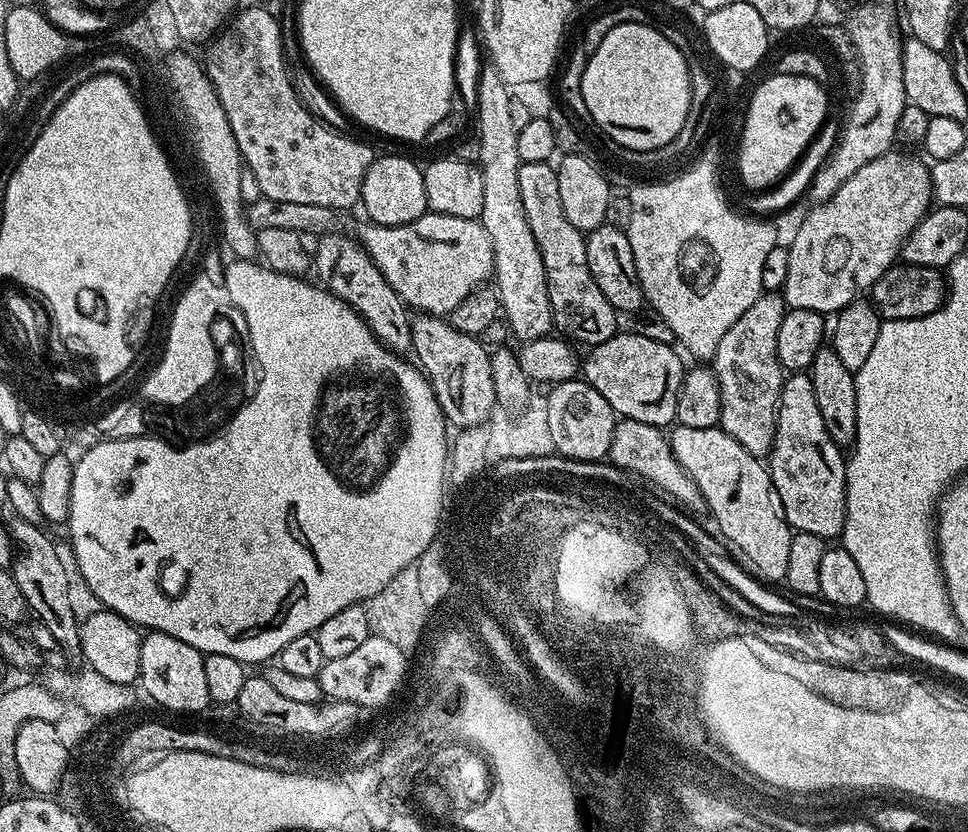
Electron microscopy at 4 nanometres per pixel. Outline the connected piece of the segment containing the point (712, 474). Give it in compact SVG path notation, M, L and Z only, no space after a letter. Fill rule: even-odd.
M684 425L673 427L670 432L670 443L674 458L678 458L678 462L688 471L690 478L694 478L698 490L702 490L707 511L712 511L712 516L716 519L715 531L723 537L727 547L739 557L743 567L757 580L769 586L779 585L786 574L793 529L788 527L788 519L784 517L782 510L782 498L778 498L778 490L774 486L772 475L768 473L765 461L750 454L746 446L734 442L734 438L730 438L730 434L726 434L719 426L708 429L694 429Z

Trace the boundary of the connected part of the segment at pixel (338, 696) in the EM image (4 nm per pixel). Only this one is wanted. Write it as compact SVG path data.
M369 635L358 650L342 658L325 660L320 668L319 682L323 695L329 701L355 704L357 709L380 708L400 688L404 671L408 668L409 657L398 646L386 642L386 638Z

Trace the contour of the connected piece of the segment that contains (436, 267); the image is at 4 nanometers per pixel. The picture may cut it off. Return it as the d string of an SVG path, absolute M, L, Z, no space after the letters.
M429 210L422 218L402 226L387 228L364 222L354 236L374 266L378 266L392 291L405 305L417 304L420 310L451 309L454 304L452 292L473 292L493 275L492 240L479 220L454 218Z

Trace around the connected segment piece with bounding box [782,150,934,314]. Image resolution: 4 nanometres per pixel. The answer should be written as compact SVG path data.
M893 150L882 154L878 158L874 158L874 162L866 162L866 166L862 166L862 170L846 178L846 182L842 182L842 186L838 186L838 190L834 190L834 194L828 200L819 201L804 216L804 221L796 228L796 233L792 236L792 244L787 245L788 257L790 258L790 266L786 271L786 278L782 289L784 303L788 308L797 308L798 310L814 310L821 314L835 314L840 312L851 304L853 300L863 297L882 274L886 274L889 267L897 263L900 256L900 247L906 242L906 238L910 234L910 230L914 230L914 226L918 226L918 222L922 222L924 217L928 215L933 207L934 197L932 194L932 173L929 165L923 164L916 156L907 156L904 152Z

